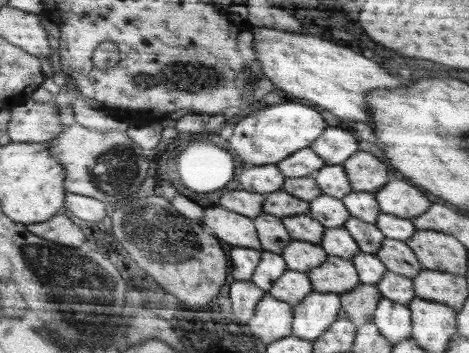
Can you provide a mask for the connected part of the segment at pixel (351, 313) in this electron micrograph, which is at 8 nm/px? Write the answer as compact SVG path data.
M358 284L350 292L339 294L342 315L346 316L357 327L373 321L374 309L382 298L377 285Z

